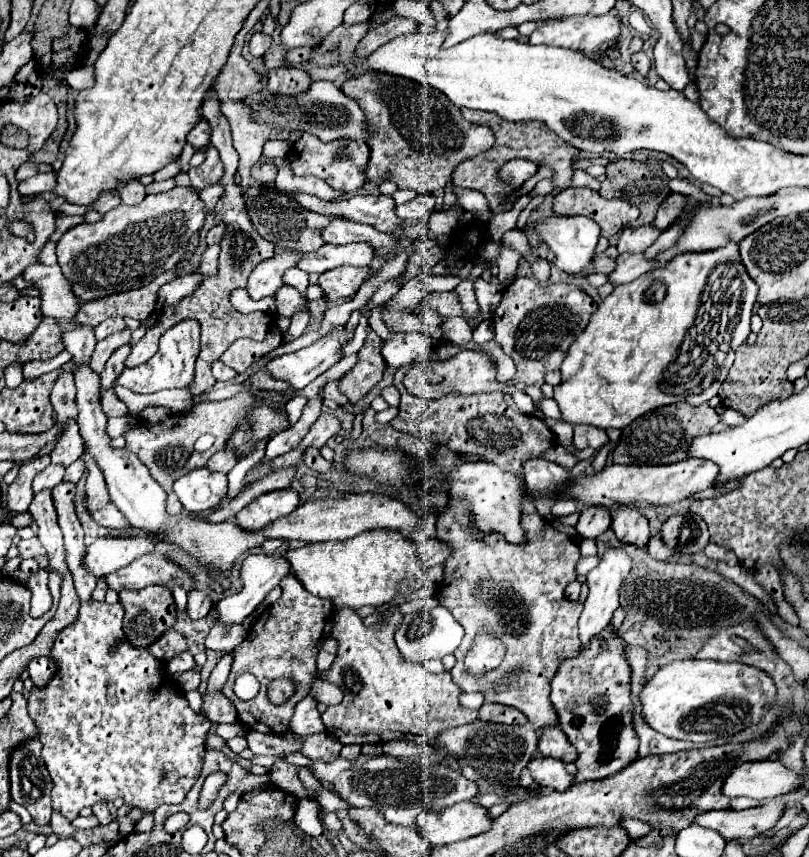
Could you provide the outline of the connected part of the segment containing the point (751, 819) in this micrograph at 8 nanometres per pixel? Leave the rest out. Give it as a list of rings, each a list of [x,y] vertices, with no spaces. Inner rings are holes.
[[[767,800],[759,808],[749,808],[749,810],[739,810],[739,812],[737,810],[705,812],[695,818],[695,824],[717,830],[725,840],[727,838],[747,840],[773,828],[787,808],[789,808],[787,802]]]

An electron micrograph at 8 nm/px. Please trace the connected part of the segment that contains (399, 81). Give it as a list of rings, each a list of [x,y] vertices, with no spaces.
[[[371,72],[361,78],[345,80],[341,90],[347,96],[351,96],[353,100],[357,100],[359,108],[363,108],[363,112],[365,112],[367,126],[373,130],[373,134],[367,138],[371,158],[369,158],[369,164],[365,170],[365,176],[371,182],[379,182],[379,180],[387,178],[387,180],[395,182],[399,190],[415,190],[417,194],[433,192],[437,188],[445,188],[445,184],[451,180],[451,174],[457,168],[457,164],[461,164],[463,160],[469,160],[471,156],[477,156],[479,152],[485,152],[493,144],[491,128],[463,120],[459,108],[455,104],[451,104],[451,100],[447,100],[447,96],[443,96],[443,92],[429,88],[429,86],[415,84],[413,80]]]

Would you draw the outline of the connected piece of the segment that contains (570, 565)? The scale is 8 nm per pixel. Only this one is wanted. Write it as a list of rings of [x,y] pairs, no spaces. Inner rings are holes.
[[[531,498],[523,500],[523,508],[521,524],[529,540],[525,546],[507,544],[499,534],[483,536],[471,526],[471,516],[463,506],[447,508],[439,514],[437,538],[451,548],[451,556],[443,562],[445,576],[439,590],[439,604],[445,606],[465,630],[459,650],[453,652],[457,658],[457,664],[451,670],[455,684],[465,692],[485,692],[487,702],[499,702],[521,710],[533,724],[535,732],[541,732],[547,726],[559,724],[557,712],[549,700],[551,678],[559,670],[559,664],[565,658],[575,658],[581,648],[577,620],[583,606],[565,596],[565,586],[577,578],[575,564],[579,560],[579,546],[565,532],[555,530],[545,518],[541,518]],[[481,628],[497,634],[497,638],[507,646],[507,654],[499,670],[475,680],[467,674],[463,658],[473,646],[475,632]],[[517,668],[519,674],[515,680],[511,680],[503,690],[497,690],[501,678],[509,676],[511,670]]]

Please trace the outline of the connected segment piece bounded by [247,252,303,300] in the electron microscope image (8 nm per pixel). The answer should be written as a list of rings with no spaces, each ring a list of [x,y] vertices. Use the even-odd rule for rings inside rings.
[[[283,252],[271,260],[261,262],[249,276],[247,292],[253,300],[261,300],[265,296],[275,296],[275,292],[283,286],[283,272],[299,262],[303,254],[299,252]]]

